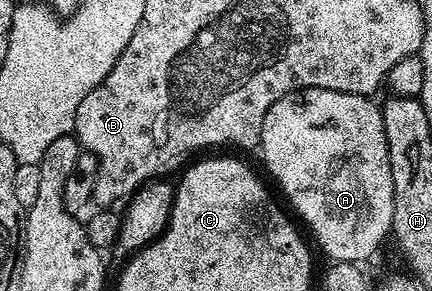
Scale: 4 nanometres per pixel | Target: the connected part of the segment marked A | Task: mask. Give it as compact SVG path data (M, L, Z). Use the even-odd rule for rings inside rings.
M306 87L297 89L291 95L283 95L277 103L272 103L264 115L262 129L260 130L259 154L264 154L264 163L268 166L270 174L276 178L278 186L284 190L286 198L292 202L292 207L304 218L306 226L312 230L316 243L329 255L329 260L338 263L363 264L389 238L394 217L394 177L390 169L390 153L384 132L384 112L379 102L373 101L367 95L351 95L345 91L331 91L325 87Z

